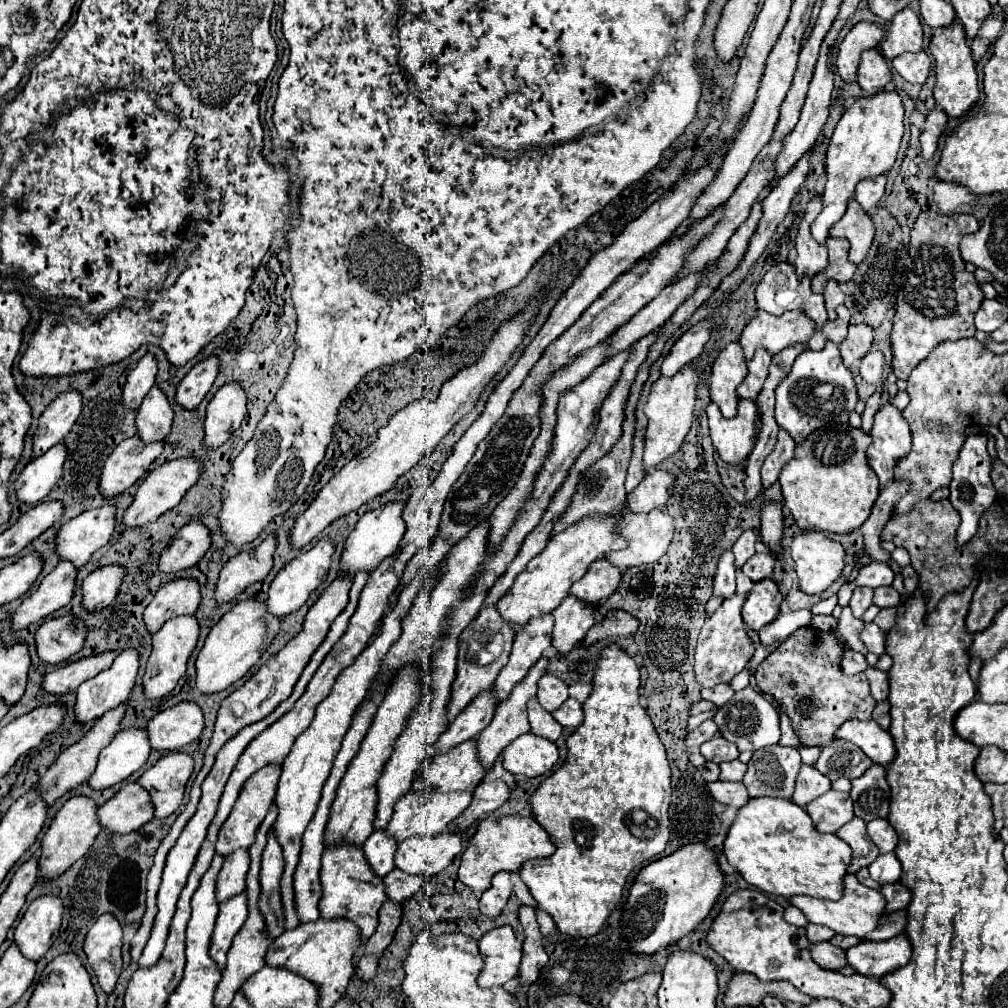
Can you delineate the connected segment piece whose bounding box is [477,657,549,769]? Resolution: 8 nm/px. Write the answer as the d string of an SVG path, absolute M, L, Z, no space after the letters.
M541 657L541 659L535 663L535 667L531 667L531 671L527 671L525 679L523 679L519 685L513 687L511 695L497 705L495 715L493 715L493 721L491 721L491 723L485 727L485 731L477 737L477 743L479 743L479 761L481 761L481 765L483 765L485 769L491 769L491 767L493 767L497 755L499 755L511 741L515 741L519 735L523 735L523 733L529 731L527 701L537 695L537 679L547 673L547 665L549 665L549 657Z

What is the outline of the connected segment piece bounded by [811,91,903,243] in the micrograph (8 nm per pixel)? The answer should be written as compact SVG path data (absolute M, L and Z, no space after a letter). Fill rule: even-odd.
M881 91L873 97L861 97L843 113L827 147L825 159L827 185L821 197L823 211L811 225L811 235L817 243L825 243L829 239L829 229L841 219L843 211L847 211L847 201L853 195L865 211L877 209L881 197L885 195L885 179L869 177L883 175L893 167L901 137L903 137L903 103L899 93L895 91ZM891 127L897 127L897 133L891 133Z

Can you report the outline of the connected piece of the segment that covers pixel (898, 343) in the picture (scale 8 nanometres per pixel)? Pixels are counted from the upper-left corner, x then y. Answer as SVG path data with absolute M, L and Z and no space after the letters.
M925 211L917 217L913 229L911 229L911 243L909 243L909 257L911 263L905 267L903 281L899 283L897 291L897 313L893 319L893 331L891 331L891 347L893 347L893 373L897 379L907 379L909 373L921 363L939 343L951 339L951 337L973 337L975 335L975 323L973 317L977 309L981 307L983 293L979 291L979 283L975 281L973 273L965 269L965 261L959 255L959 241L963 235L975 233L979 229L979 223L973 215L965 213L953 213L943 215L935 211Z

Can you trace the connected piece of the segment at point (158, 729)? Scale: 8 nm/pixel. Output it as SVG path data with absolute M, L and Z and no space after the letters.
M181 701L171 709L157 713L149 723L149 741L153 749L177 751L195 741L205 727L203 709L193 701Z

